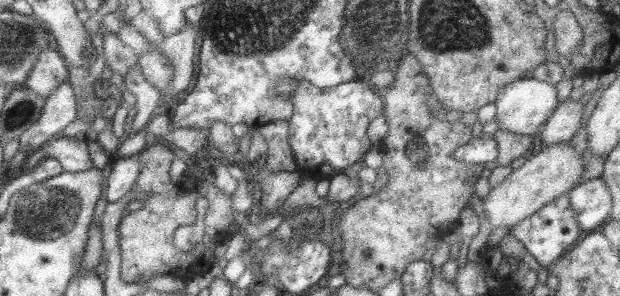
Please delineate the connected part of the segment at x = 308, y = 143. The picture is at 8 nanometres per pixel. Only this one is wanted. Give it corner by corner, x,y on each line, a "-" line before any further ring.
357,79
324,89
308,80
296,83
289,104
295,111
289,119
289,144
297,164
296,171
318,182
361,161
373,145
366,129
370,121
384,111
382,93
370,83

